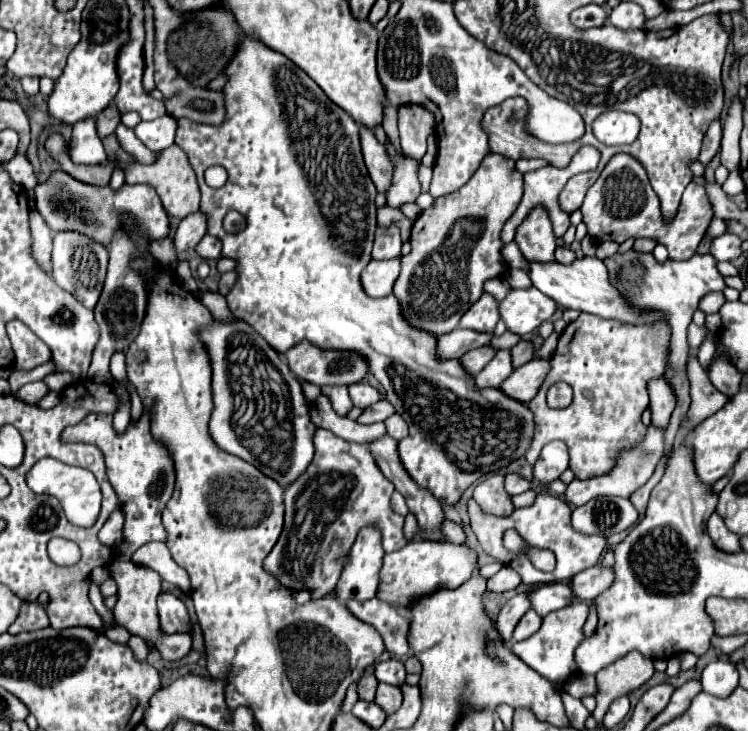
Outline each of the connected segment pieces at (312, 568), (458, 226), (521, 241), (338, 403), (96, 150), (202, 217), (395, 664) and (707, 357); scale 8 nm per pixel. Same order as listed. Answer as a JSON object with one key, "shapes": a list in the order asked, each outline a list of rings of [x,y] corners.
{"shapes":[[[[324,428],[316,430],[314,446],[316,446],[316,454],[314,454],[312,466],[308,466],[308,470],[292,486],[286,488],[286,494],[284,494],[286,522],[284,522],[280,540],[276,542],[276,546],[266,558],[266,568],[278,578],[278,582],[282,582],[282,586],[288,586],[294,592],[302,588],[312,588],[314,596],[320,598],[334,590],[342,572],[342,556],[350,552],[356,540],[356,534],[362,526],[376,524],[382,530],[384,552],[400,550],[408,540],[402,530],[404,516],[396,514],[390,506],[390,496],[394,492],[394,486],[392,482],[388,482],[388,478],[384,478],[382,470],[376,466],[376,460],[372,458],[370,448],[346,442]]],[[[486,154],[480,168],[474,176],[456,192],[436,198],[430,208],[426,208],[414,222],[410,244],[412,252],[402,258],[402,272],[394,284],[394,294],[400,298],[404,316],[412,326],[428,330],[436,336],[442,336],[454,330],[464,316],[464,312],[480,298],[484,292],[484,282],[506,272],[506,262],[502,258],[502,240],[500,230],[508,216],[516,210],[522,194],[522,174],[516,170],[514,160],[508,160],[500,154]]],[[[536,206],[528,212],[524,222],[516,228],[514,242],[528,260],[540,262],[554,260],[556,236],[552,232],[552,222],[544,206]]],[[[324,386],[322,394],[330,396],[334,410],[338,412],[338,416],[348,416],[348,412],[352,410],[352,400],[348,396],[348,388],[346,386]]],[[[84,118],[74,124],[70,138],[70,156],[78,164],[104,164],[108,160],[96,130],[96,118]]],[[[194,212],[194,214],[188,214],[176,234],[174,234],[174,244],[176,244],[176,250],[182,252],[186,248],[196,248],[198,242],[208,234],[208,218],[204,212]]],[[[390,658],[390,660],[380,662],[380,664],[376,666],[374,676],[376,676],[380,682],[392,684],[392,686],[402,686],[402,684],[404,684],[404,678],[406,678],[406,670],[404,670],[404,664],[402,664],[398,658]]],[[[706,330],[706,338],[704,338],[704,344],[698,348],[698,360],[700,360],[700,364],[706,368],[708,366],[708,362],[712,360],[712,356],[714,356],[714,352],[716,352],[716,344],[714,344],[714,332],[712,330]]]]}

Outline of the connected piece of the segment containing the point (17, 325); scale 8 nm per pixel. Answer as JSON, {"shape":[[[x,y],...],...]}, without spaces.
{"shape":[[[8,322],[6,332],[14,350],[14,368],[36,368],[52,358],[50,348],[44,342],[38,342],[38,338],[32,332],[28,332],[28,328],[22,322]]]}

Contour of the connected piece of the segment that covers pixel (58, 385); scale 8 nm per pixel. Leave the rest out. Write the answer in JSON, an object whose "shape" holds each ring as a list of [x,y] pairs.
{"shape":[[[53,372],[44,378],[44,384],[50,388],[51,391],[61,392],[72,383],[71,375],[67,372],[57,373]]]}

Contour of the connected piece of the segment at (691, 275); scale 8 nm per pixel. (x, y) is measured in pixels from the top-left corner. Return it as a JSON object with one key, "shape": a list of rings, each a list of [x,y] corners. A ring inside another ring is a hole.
{"shape":[[[633,249],[628,252],[620,252],[620,254],[614,254],[610,258],[604,260],[606,268],[608,268],[609,278],[611,283],[620,288],[622,292],[626,294],[626,290],[622,288],[622,284],[618,282],[618,276],[620,275],[620,266],[627,266],[636,261],[638,257],[639,262],[644,264],[646,268],[646,274],[644,275],[644,286],[639,286],[630,292],[628,296],[630,304],[634,307],[642,308],[646,312],[664,312],[668,316],[668,324],[672,328],[672,334],[670,339],[670,367],[666,368],[665,375],[672,381],[673,388],[677,396],[677,404],[674,409],[670,423],[664,436],[665,440],[665,454],[670,452],[672,448],[676,432],[679,425],[687,413],[691,398],[690,398],[690,384],[687,377],[687,358],[689,352],[689,345],[687,341],[687,329],[688,324],[692,322],[692,314],[698,310],[698,302],[700,298],[706,294],[706,292],[714,292],[714,290],[724,290],[724,278],[720,276],[720,272],[716,270],[716,260],[710,256],[710,254],[694,254],[690,260],[666,260],[666,262],[658,262],[654,258],[652,252],[638,253]]]}

